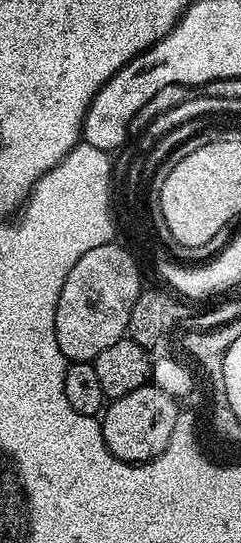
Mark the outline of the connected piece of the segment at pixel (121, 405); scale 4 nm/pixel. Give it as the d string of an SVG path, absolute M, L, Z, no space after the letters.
M150 382L139 386L139 390L131 390L131 394L123 394L123 398L112 401L104 409L100 417L103 430L103 442L115 458L128 464L144 464L146 460L154 460L167 446L171 438L171 430L177 428L178 401L167 394L156 384Z

